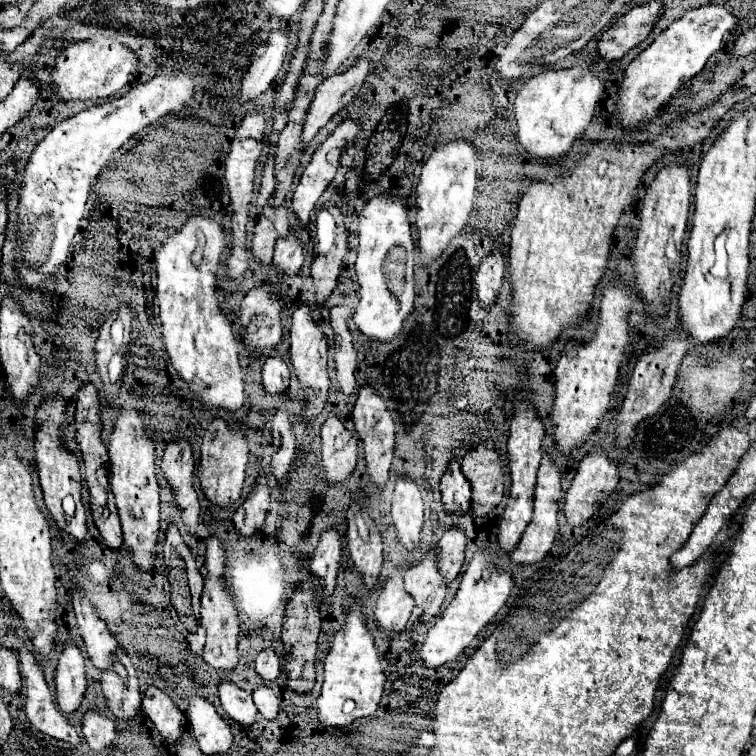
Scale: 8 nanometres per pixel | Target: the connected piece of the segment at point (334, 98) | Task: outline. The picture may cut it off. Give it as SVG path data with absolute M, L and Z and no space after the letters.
M368 51L360 55L358 61L348 71L326 77L318 85L316 97L310 105L310 113L306 117L306 127L302 135L304 147L314 139L318 129L332 119L332 115L336 115L346 103L350 103L356 97L370 71L372 71L372 53Z

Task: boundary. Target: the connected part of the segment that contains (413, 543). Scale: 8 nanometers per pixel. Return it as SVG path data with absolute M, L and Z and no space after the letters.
M408 475L396 479L390 513L402 545L406 549L416 549L424 523L424 499L420 487Z

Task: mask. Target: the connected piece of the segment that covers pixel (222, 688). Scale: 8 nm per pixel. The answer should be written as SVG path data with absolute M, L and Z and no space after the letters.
M222 681L218 685L218 697L230 719L234 719L242 725L252 725L256 721L258 711L252 703L252 695L244 689L240 689L236 683Z

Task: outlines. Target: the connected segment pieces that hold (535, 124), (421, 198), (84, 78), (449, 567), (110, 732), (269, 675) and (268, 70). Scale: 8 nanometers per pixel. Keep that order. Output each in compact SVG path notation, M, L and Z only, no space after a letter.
M578 65L568 67L568 69L550 69L540 75L530 77L518 91L516 101L514 101L514 113L518 121L518 139L526 147L526 151L536 157L536 159L558 159L560 155L568 153L572 147L572 141L578 139L588 123L594 117L594 111L602 99L602 83L596 75L584 73Z
M454 139L438 147L422 165L416 185L416 233L424 265L430 265L434 257L444 253L454 233L466 225L476 197L478 171L476 147L468 139Z
M100 39L100 41L80 41L70 43L52 69L52 87L56 89L62 101L86 101L98 97L112 97L120 91L138 71L138 57L118 39Z
M452 527L444 533L444 537L438 543L440 555L444 559L440 561L440 571L448 575L448 583L460 573L464 563L464 549L466 549L466 533L462 527Z
M90 709L82 717L82 733L88 745L92 747L92 751L100 751L114 741L116 727L110 717L102 715L98 709Z
M264 649L256 657L256 671L260 673L260 677L266 683L270 683L272 679L276 679L280 675L280 657L276 655L274 649Z
M288 29L270 31L268 39L260 43L260 47L254 51L250 67L242 77L242 93L240 93L242 101L256 99L276 81L288 51L290 51Z

